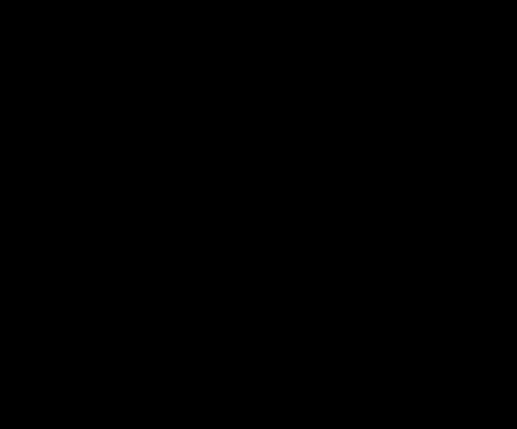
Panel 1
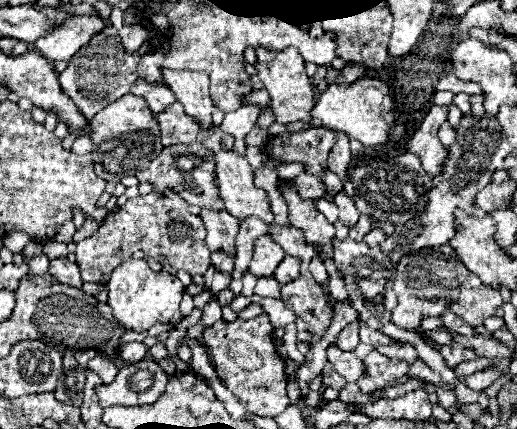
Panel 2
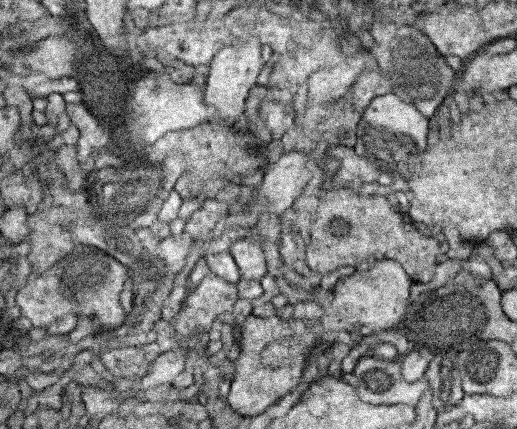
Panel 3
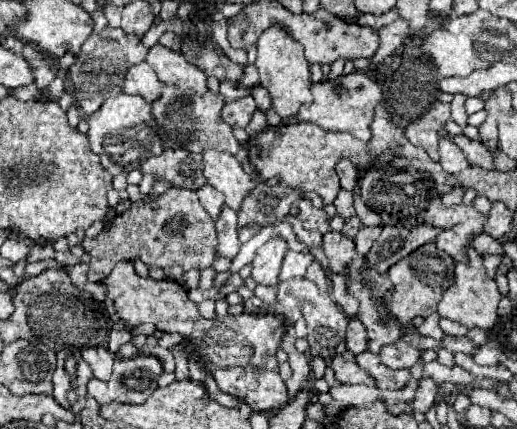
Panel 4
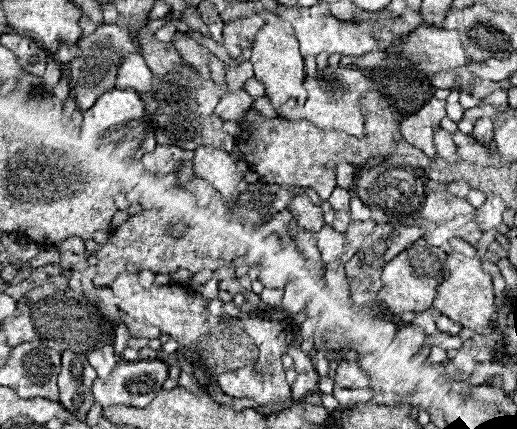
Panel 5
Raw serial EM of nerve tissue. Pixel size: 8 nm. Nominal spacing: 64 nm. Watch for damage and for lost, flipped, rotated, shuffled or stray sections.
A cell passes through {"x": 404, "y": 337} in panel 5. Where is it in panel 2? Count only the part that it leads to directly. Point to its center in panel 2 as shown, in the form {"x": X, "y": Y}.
{"x": 379, "y": 371}

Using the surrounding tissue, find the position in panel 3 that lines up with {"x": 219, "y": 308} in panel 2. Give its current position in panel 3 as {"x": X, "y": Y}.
{"x": 297, "y": 308}

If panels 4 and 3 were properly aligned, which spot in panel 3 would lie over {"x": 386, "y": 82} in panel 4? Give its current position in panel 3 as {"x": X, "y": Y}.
{"x": 130, "y": 82}

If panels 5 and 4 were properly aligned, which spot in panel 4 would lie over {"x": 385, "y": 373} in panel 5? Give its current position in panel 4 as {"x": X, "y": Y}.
{"x": 379, "y": 371}

